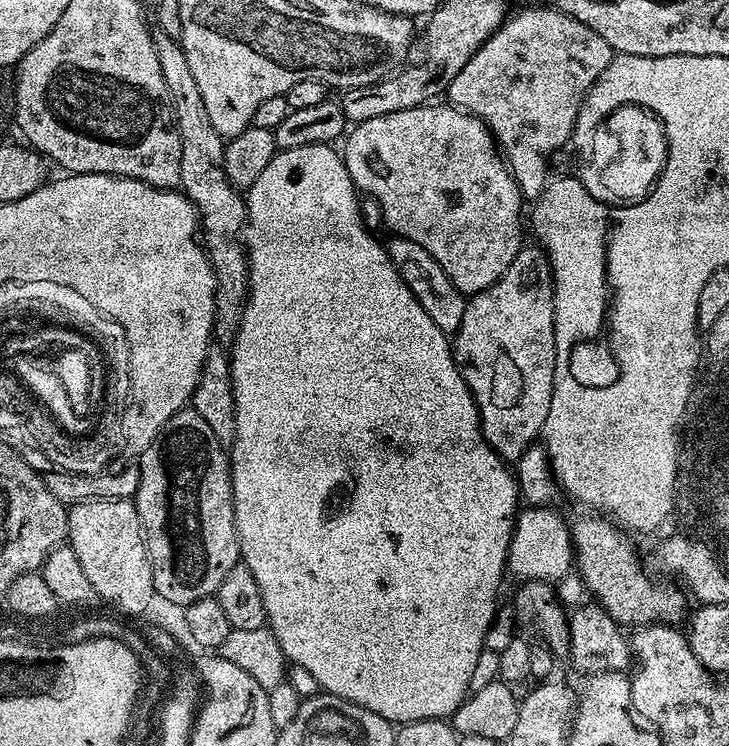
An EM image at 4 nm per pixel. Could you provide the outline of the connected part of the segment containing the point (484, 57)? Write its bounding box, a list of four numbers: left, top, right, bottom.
[446,6,613,202]

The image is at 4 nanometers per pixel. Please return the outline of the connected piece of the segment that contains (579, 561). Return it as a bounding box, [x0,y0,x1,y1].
[571,514,689,626]

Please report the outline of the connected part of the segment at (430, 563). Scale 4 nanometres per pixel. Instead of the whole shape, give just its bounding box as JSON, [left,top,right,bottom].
[230,144,522,726]

